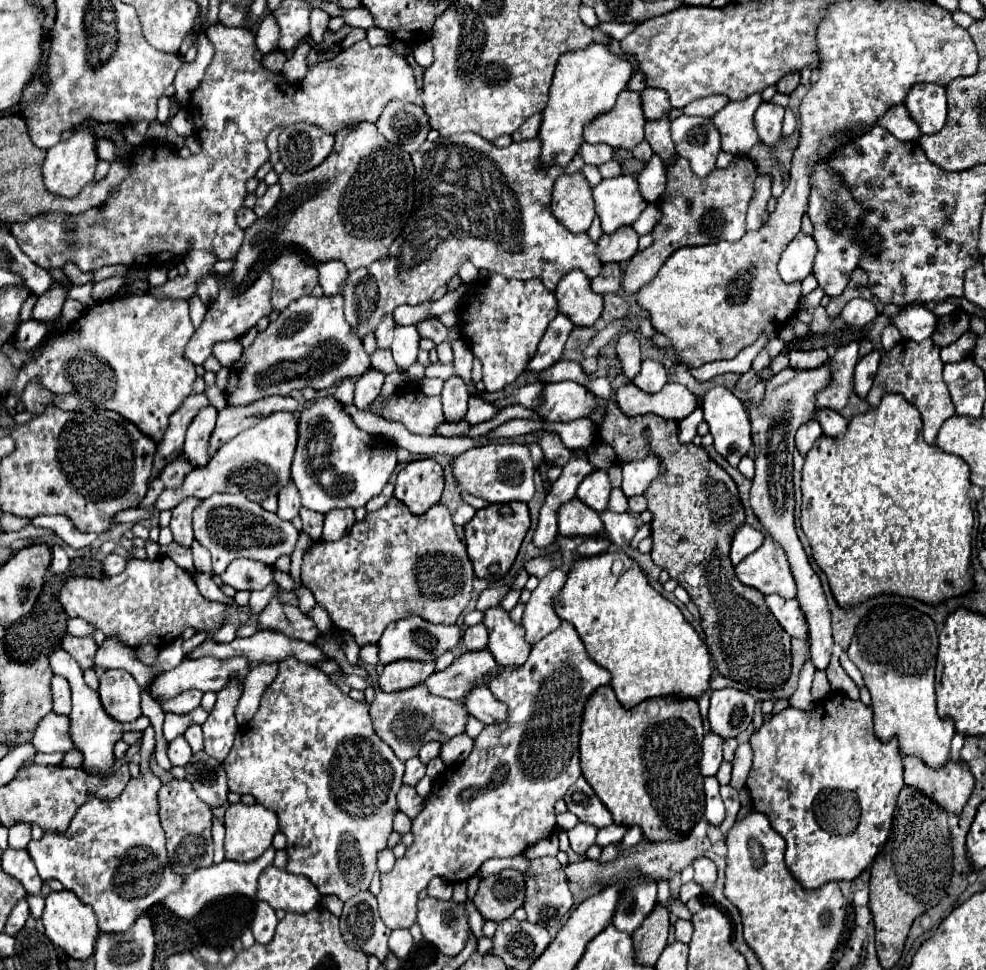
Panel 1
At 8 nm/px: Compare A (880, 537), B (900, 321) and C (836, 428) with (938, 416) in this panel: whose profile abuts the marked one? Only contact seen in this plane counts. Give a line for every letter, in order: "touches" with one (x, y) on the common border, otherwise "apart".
A: touches (912, 405)
B: touches (916, 341)
C: apart

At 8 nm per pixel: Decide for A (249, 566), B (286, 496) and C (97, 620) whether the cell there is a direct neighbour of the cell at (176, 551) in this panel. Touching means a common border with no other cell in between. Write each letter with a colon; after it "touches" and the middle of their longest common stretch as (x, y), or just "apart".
A: apart
B: apart
C: touches (178, 565)

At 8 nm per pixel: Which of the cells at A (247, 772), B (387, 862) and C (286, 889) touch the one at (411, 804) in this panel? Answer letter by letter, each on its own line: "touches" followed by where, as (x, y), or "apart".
A: touches (395, 797)
B: apart
C: apart

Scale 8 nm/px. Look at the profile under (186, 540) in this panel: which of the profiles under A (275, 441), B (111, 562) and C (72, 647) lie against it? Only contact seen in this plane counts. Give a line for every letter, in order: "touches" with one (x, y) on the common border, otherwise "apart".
A: touches (185, 498)
B: apart
C: apart

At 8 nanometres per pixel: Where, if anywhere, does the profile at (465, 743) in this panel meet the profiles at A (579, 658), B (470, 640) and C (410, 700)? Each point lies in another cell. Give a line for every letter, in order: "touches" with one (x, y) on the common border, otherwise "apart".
A: touches (464, 758)
B: apart
C: touches (452, 736)

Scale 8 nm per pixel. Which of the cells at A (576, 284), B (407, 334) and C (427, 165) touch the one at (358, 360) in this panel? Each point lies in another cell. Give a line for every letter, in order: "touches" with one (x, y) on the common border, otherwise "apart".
A: apart
B: apart
C: touches (346, 318)

